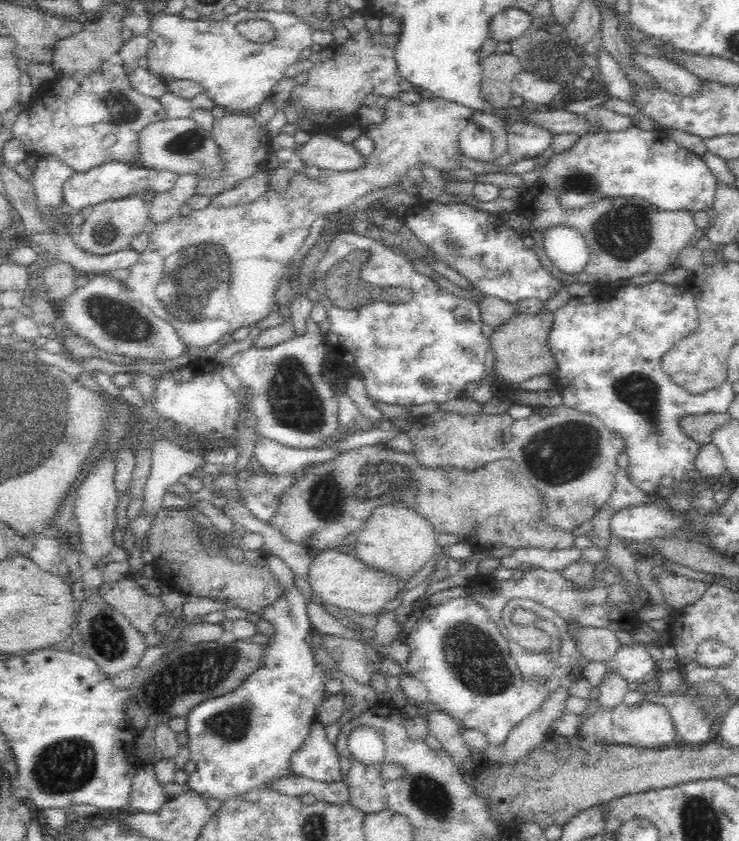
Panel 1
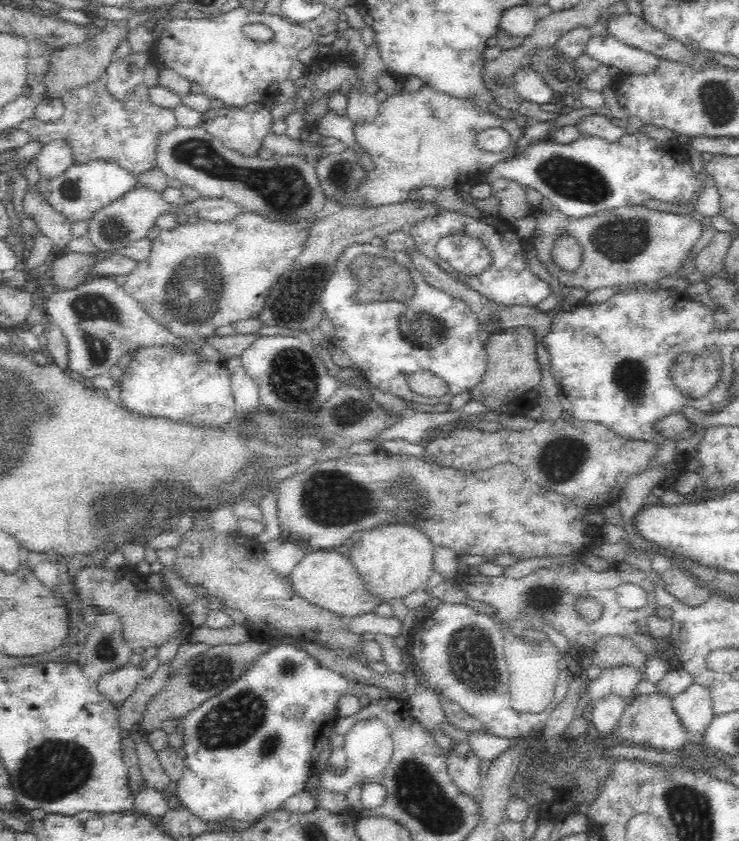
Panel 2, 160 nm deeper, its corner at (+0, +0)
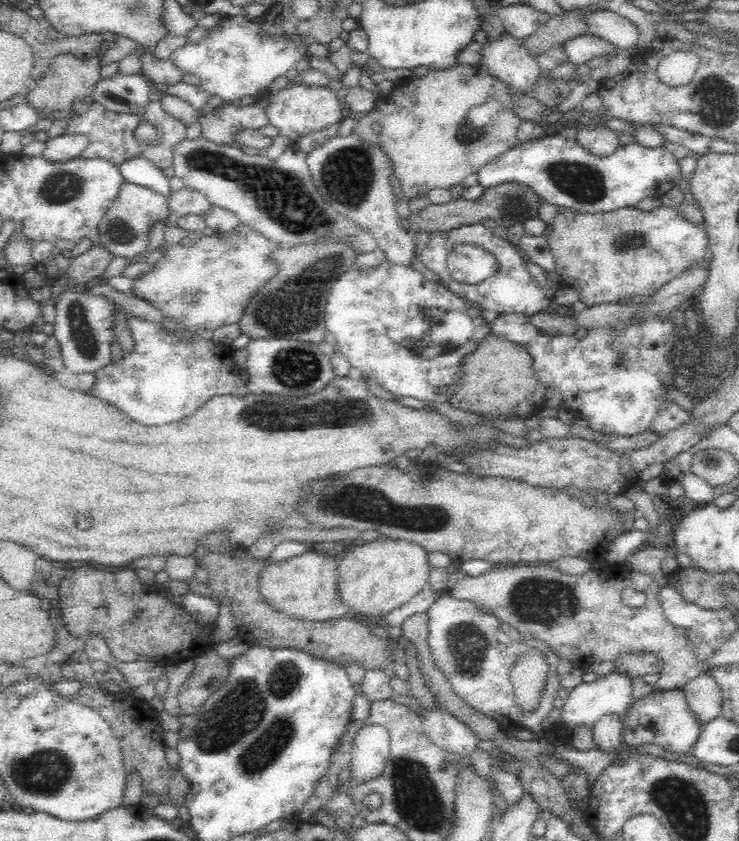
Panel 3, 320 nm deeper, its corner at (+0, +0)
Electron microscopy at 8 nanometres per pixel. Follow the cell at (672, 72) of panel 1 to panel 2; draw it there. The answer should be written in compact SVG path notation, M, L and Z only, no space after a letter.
M612 35L594 37L584 54L612 67L614 71L628 74L648 76L658 70L660 59L645 50L624 44Z

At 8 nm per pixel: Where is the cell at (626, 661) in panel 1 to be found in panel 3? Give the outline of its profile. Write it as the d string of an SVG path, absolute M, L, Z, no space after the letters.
M608 672L605 676L599 676L594 682L581 682L576 685L565 698L562 707L561 726L568 726L565 731L559 731L561 735L568 738L570 727L576 723L584 723L592 728L595 720L606 713L624 715L625 710L633 703L632 699L632 677L623 672Z

